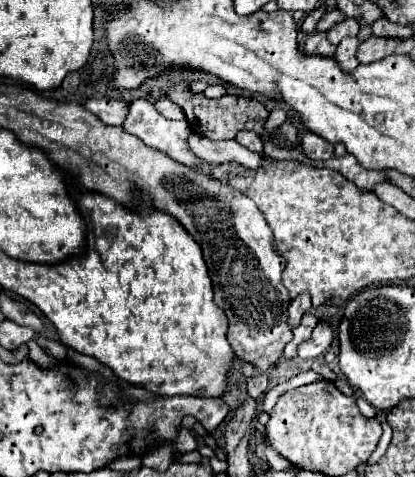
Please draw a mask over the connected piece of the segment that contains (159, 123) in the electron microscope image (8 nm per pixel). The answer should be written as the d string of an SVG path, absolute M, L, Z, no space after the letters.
M146 98L134 100L128 108L130 108L130 110L128 110L128 116L126 116L124 124L122 124L122 128L124 128L126 132L130 132L130 134L142 138L142 142L144 142L146 146L152 146L152 148L164 152L166 156L170 156L170 158L176 160L178 164L184 164L184 166L194 168L194 170L200 166L202 160L200 160L198 156L194 156L194 152L192 152L190 146L188 146L188 138L190 138L190 134L192 134L192 128L190 128L190 124L188 124L186 120L168 120L168 118L164 118L164 116L152 106L152 102L148 102Z

